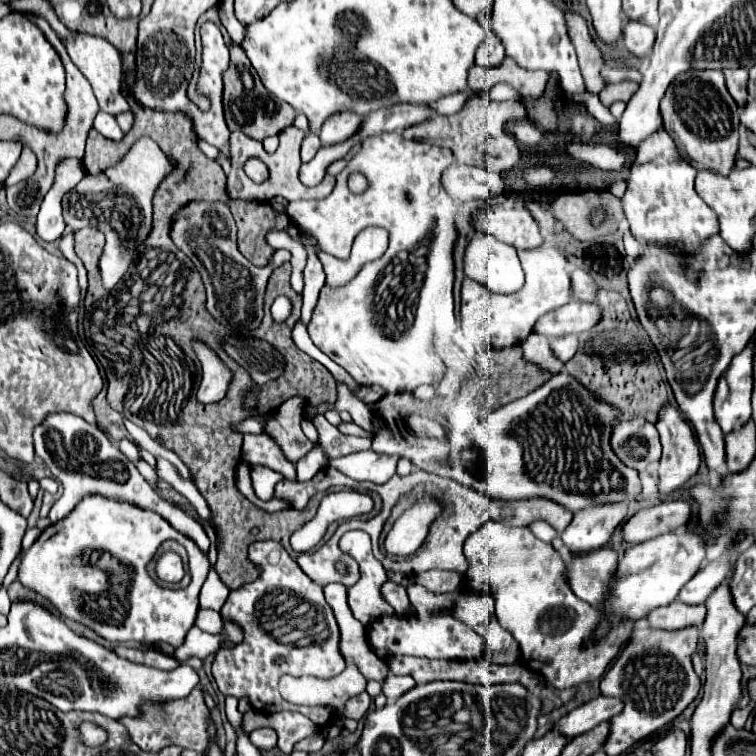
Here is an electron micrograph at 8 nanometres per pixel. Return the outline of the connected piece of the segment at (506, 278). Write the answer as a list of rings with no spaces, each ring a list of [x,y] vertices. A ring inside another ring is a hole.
[[[476,236],[464,254],[468,278],[484,284],[498,294],[512,294],[524,286],[524,272],[516,248],[492,236]]]

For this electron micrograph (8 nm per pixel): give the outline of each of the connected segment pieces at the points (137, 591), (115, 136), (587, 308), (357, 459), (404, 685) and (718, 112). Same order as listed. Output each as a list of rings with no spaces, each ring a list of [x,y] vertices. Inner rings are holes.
[[[86,496],[68,516],[46,528],[24,553],[17,579],[25,583],[22,585],[32,585],[30,590],[44,596],[60,616],[88,626],[108,642],[168,642],[178,648],[194,626],[198,594],[208,568],[208,556],[160,514],[104,496]],[[168,539],[176,540],[188,552],[192,580],[184,590],[160,588],[146,574],[146,564],[156,548]]]
[[[102,110],[98,112],[98,116],[96,116],[96,120],[94,120],[94,128],[96,128],[102,136],[106,136],[106,138],[110,138],[110,140],[120,140],[120,138],[124,136],[124,132],[120,130],[116,118],[110,116],[110,114],[106,114],[106,112],[102,112]]]
[[[572,300],[566,306],[540,318],[534,332],[544,334],[548,338],[566,336],[566,334],[580,334],[580,332],[592,330],[602,320],[602,316],[604,314],[598,304]]]
[[[356,452],[338,460],[332,460],[332,468],[350,476],[352,480],[372,480],[386,482],[396,474],[396,454],[380,454],[380,452]]]
[[[388,674],[388,678],[384,680],[384,696],[388,698],[388,702],[396,700],[398,696],[402,696],[404,692],[412,690],[416,685],[415,680],[411,676],[394,676],[394,674]]]
[[[690,70],[680,74],[660,100],[664,130],[682,146],[682,156],[696,170],[728,176],[738,152],[738,104],[728,94],[720,70]]]

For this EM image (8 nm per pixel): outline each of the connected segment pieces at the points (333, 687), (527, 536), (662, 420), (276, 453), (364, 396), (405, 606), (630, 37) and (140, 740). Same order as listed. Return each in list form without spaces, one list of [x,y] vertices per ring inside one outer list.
[[[348,664],[346,670],[332,680],[320,680],[310,676],[302,676],[302,678],[282,676],[280,694],[284,700],[292,704],[304,704],[304,706],[330,704],[338,714],[334,724],[342,726],[346,700],[364,692],[366,684],[368,680],[360,674],[360,670],[356,670],[356,664]]]
[[[488,520],[466,538],[464,556],[470,564],[466,572],[470,588],[486,590],[496,598],[500,626],[514,634],[524,662],[534,660],[534,670],[554,688],[562,690],[602,678],[608,664],[632,636],[634,622],[624,622],[616,630],[608,630],[608,638],[600,638],[596,646],[586,648],[582,644],[586,640],[592,642],[592,634],[596,634],[596,626],[604,620],[604,612],[572,594],[562,556],[550,544],[538,540],[526,526]]]
[[[666,406],[660,412],[656,428],[660,432],[660,440],[662,440],[662,446],[664,446],[660,468],[658,468],[658,492],[660,494],[670,494],[676,488],[680,488],[682,484],[686,484],[698,472],[698,466],[702,462],[700,448],[698,448],[698,444],[694,440],[694,432],[692,432],[690,424],[684,420],[682,412],[678,408],[674,408],[674,406]]]
[[[264,432],[262,434],[244,434],[242,458],[250,464],[268,466],[268,468],[284,474],[284,478],[288,478],[288,480],[296,480],[294,464],[286,459],[278,444]]]
[[[372,384],[372,386],[358,386],[358,392],[356,392],[356,396],[366,404],[378,402],[384,394],[386,392],[380,386],[376,386],[376,384]]]
[[[388,580],[382,586],[382,594],[384,594],[386,602],[396,610],[396,614],[406,614],[410,610],[410,600],[408,600],[408,594],[406,594],[406,586]]]
[[[628,20],[624,24],[622,30],[622,42],[624,46],[641,60],[641,65],[638,67],[641,73],[645,72],[650,63],[650,52],[652,52],[652,44],[654,44],[656,32],[652,26],[642,24],[642,22],[632,22]]]
[[[202,686],[192,692],[188,698],[176,700],[176,702],[168,702],[166,706],[154,706],[154,704],[146,704],[144,708],[144,716],[138,720],[130,720],[130,718],[122,718],[120,722],[128,728],[130,738],[134,744],[138,744],[142,750],[148,752],[160,752],[164,746],[184,746],[188,750],[198,750],[204,752],[208,746],[208,716],[210,710],[204,704],[204,694],[202,694]]]

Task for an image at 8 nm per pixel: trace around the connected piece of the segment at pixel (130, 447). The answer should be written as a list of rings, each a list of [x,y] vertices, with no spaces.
[[[120,440],[120,444],[118,444],[118,448],[124,452],[124,456],[126,458],[130,458],[132,462],[138,462],[142,456],[140,456],[140,452],[138,452],[138,448],[132,444],[132,442],[128,442],[128,440]]]

